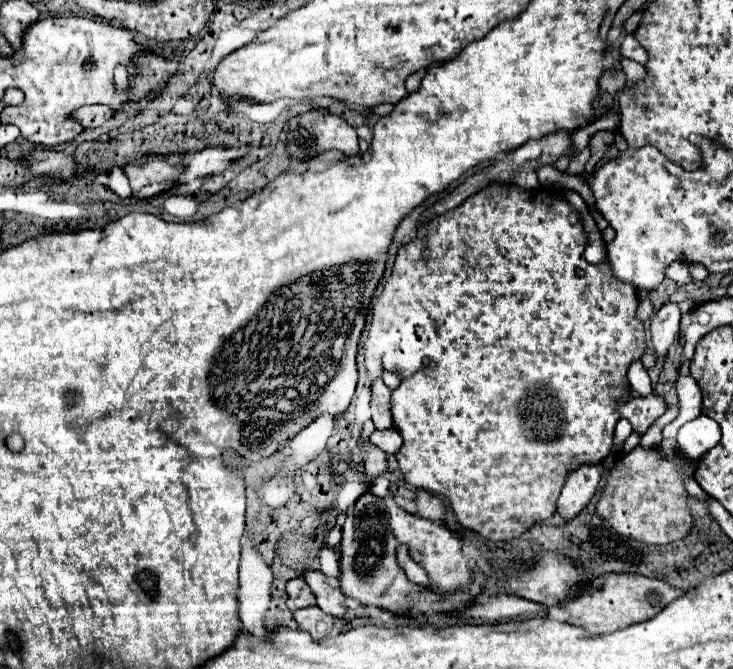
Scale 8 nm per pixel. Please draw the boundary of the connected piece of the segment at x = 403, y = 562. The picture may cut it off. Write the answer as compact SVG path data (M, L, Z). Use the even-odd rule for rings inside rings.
M399 546L399 548L397 548L397 562L399 562L399 566L403 568L403 572L407 574L407 578L409 578L411 582L429 588L431 582L429 582L429 578L427 578L425 568L421 568L421 564L417 564L415 560L411 560L407 546Z

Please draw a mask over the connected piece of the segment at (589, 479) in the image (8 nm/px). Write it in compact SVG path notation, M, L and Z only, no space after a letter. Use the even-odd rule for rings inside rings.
M583 466L567 476L567 482L557 500L557 514L563 520L573 520L593 498L599 480L603 474L603 466Z

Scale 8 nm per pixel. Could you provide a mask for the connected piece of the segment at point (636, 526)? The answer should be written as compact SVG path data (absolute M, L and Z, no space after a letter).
M635 446L611 468L595 512L607 520L615 532L643 544L671 544L681 540L693 528L693 516L687 508L689 494L683 478L693 476L695 470L697 460L687 462L681 454L665 458L655 448Z

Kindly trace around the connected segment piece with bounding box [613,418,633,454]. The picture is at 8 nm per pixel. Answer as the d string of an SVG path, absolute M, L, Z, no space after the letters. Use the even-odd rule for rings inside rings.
M621 418L621 420L617 422L617 426L615 426L615 444L613 444L613 450L615 450L617 454L623 450L623 442L629 438L631 432L633 432L631 422L625 420L625 418Z

